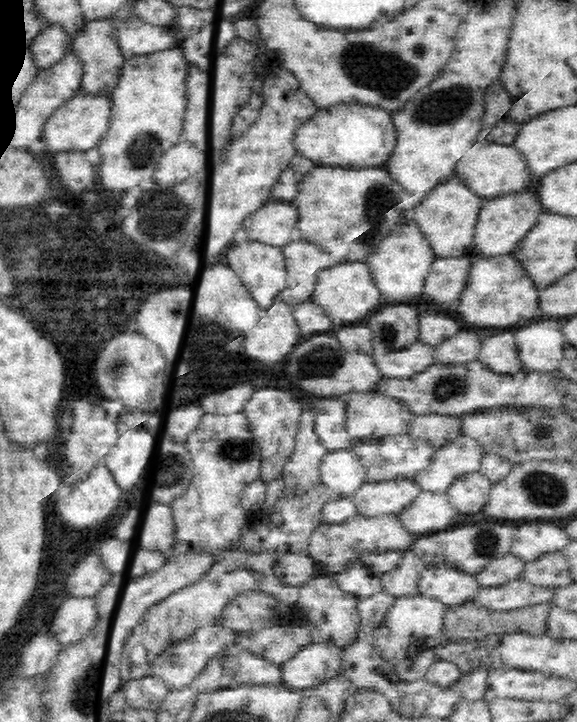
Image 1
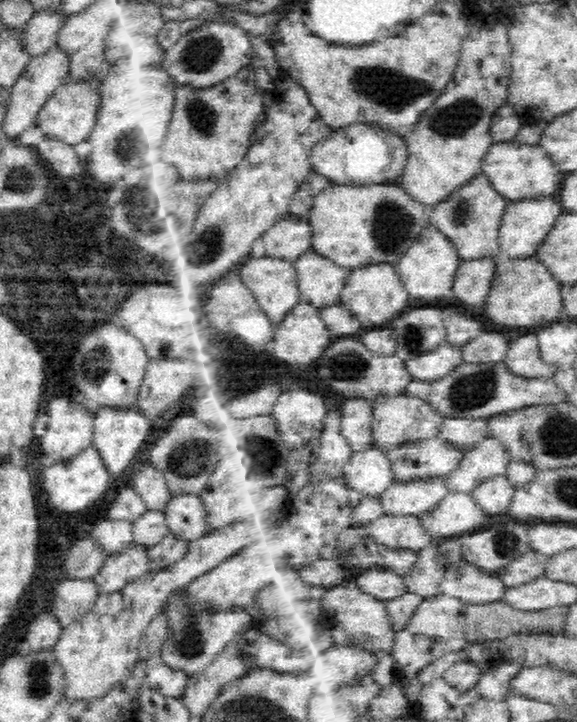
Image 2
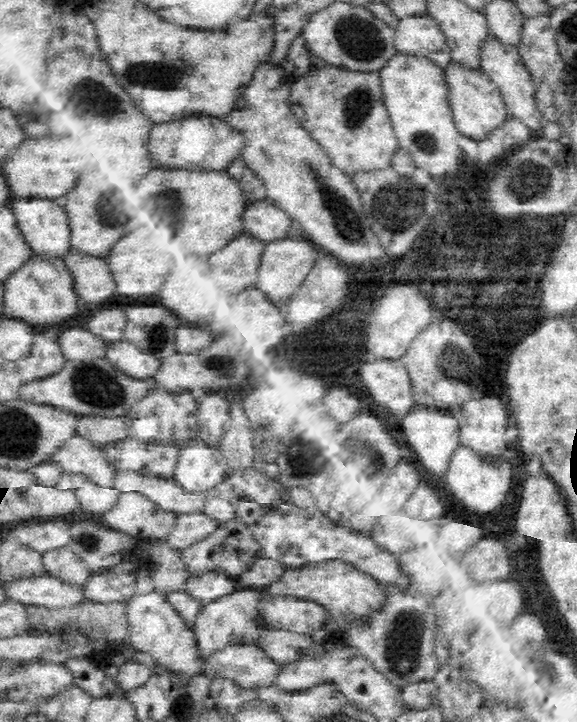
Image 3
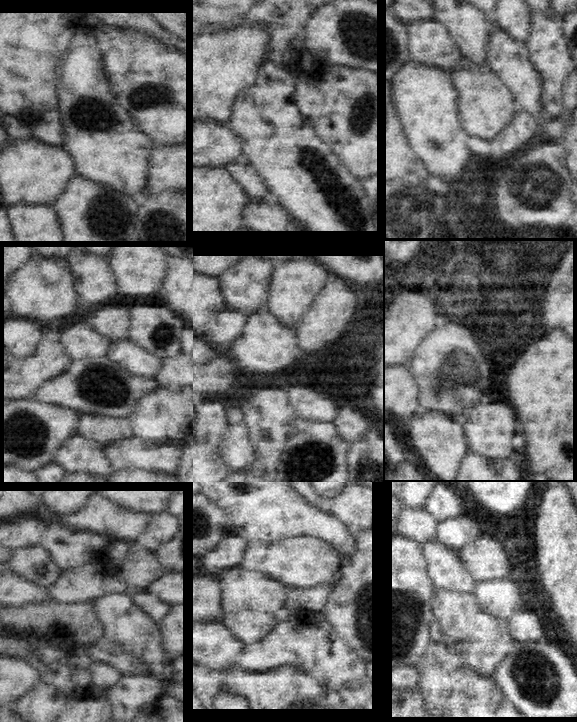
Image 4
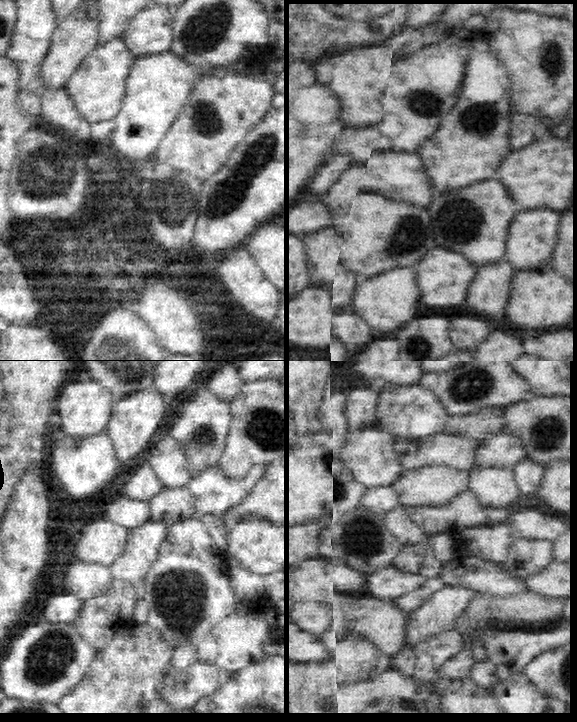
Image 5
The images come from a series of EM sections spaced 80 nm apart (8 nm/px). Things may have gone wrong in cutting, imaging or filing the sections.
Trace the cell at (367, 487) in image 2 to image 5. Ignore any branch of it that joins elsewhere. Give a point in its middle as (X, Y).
(369, 455)

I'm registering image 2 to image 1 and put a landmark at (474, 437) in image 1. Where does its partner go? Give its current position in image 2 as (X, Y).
(493, 440)

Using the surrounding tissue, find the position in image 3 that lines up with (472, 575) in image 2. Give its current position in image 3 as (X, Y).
(123, 575)

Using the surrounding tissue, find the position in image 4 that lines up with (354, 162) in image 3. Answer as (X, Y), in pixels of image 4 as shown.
(363, 160)

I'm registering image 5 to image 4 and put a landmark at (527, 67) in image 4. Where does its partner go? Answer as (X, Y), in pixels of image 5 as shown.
(46, 55)

